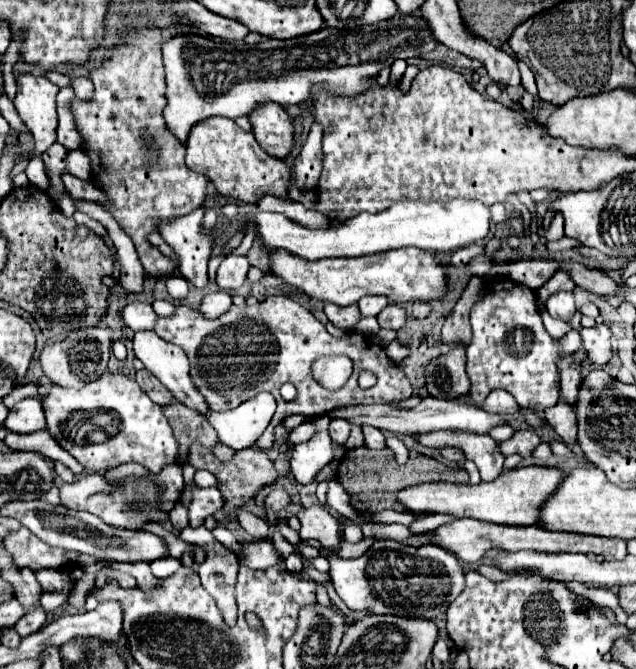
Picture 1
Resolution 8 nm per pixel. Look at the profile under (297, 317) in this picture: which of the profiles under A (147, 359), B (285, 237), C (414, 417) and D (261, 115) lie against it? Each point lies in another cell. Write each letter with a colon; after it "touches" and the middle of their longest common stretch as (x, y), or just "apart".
A: touches (188, 366)
B: apart
C: touches (358, 405)
D: apart

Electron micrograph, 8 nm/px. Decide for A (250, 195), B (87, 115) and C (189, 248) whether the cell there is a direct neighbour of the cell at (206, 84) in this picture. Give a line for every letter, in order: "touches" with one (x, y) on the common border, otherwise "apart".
A: touches (204, 119)
B: touches (166, 97)
C: apart

